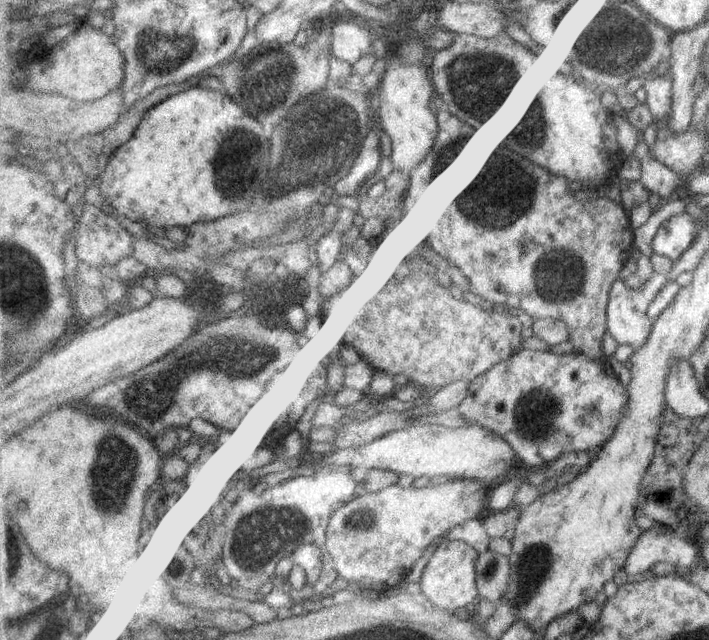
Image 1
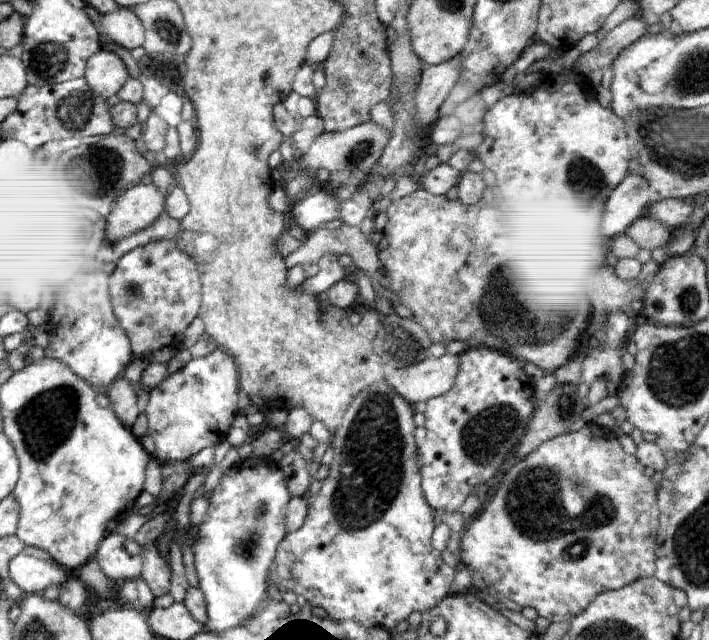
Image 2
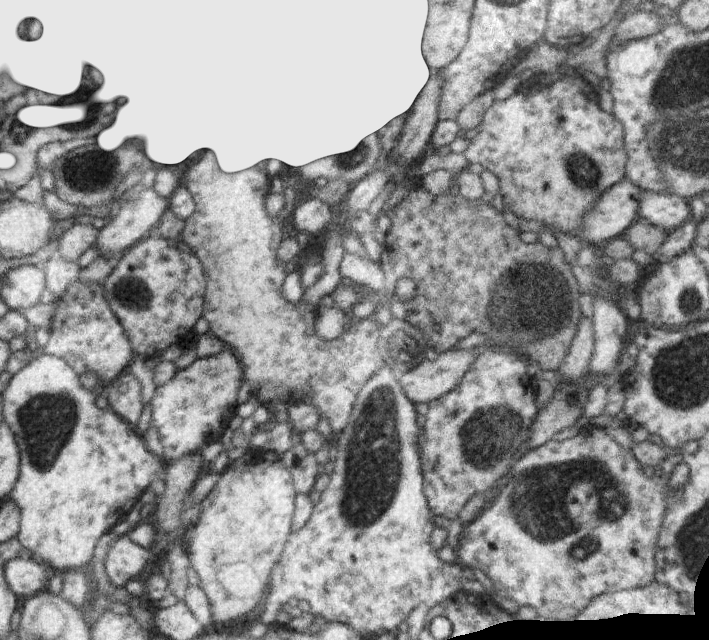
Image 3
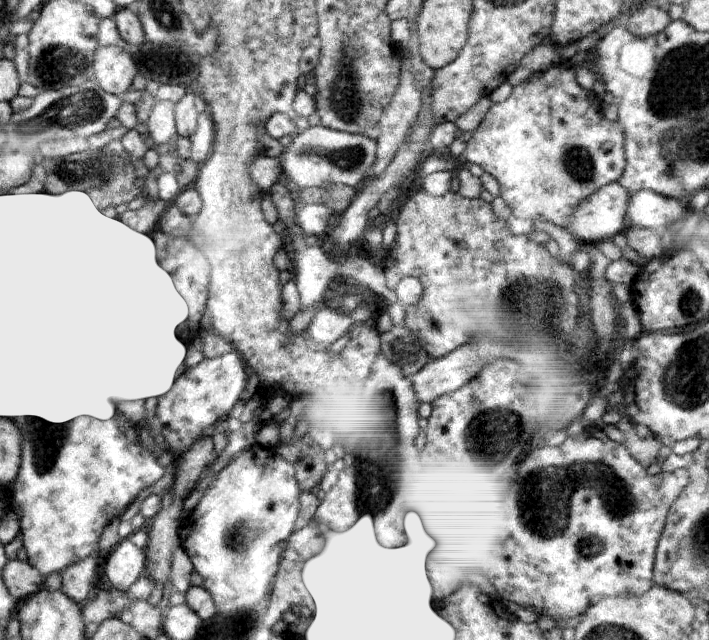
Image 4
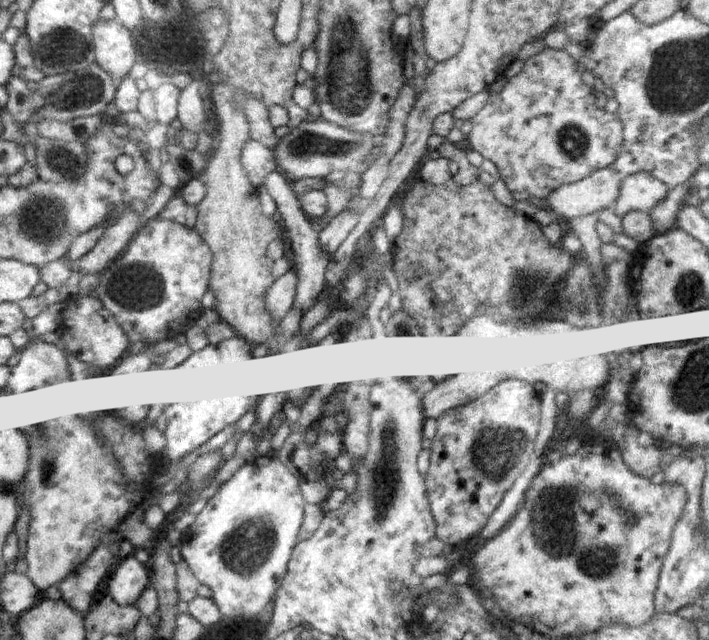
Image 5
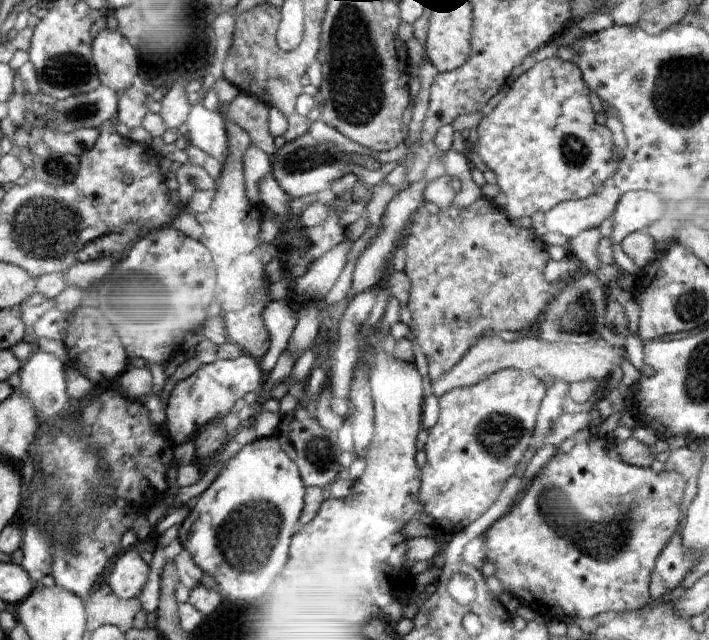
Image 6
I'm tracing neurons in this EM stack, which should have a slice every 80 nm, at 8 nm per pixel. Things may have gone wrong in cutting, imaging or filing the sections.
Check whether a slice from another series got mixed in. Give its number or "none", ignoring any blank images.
1

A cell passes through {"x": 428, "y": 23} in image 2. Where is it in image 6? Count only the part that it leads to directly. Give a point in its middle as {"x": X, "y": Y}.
{"x": 449, "y": 40}

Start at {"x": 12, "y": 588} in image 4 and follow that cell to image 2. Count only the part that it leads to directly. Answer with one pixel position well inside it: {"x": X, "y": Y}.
{"x": 33, "y": 576}

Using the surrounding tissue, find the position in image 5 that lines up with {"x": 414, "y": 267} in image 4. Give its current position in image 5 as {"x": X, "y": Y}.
{"x": 412, "y": 248}

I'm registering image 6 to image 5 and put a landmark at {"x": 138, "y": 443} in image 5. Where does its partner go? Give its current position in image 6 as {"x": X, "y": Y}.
{"x": 136, "y": 428}

